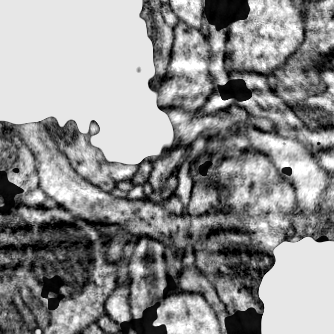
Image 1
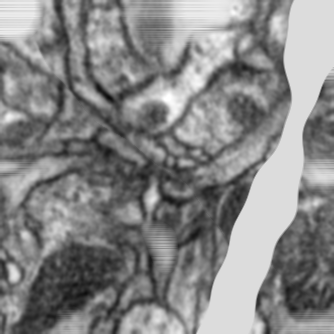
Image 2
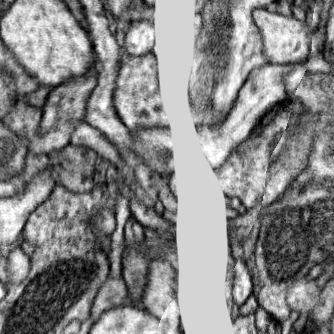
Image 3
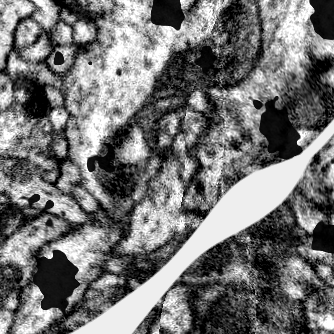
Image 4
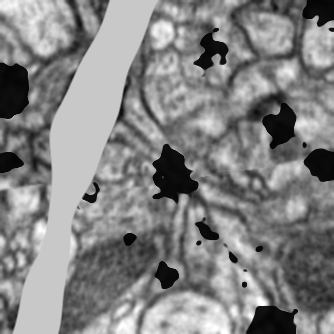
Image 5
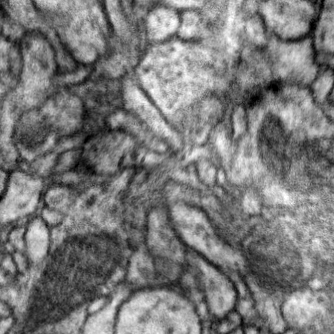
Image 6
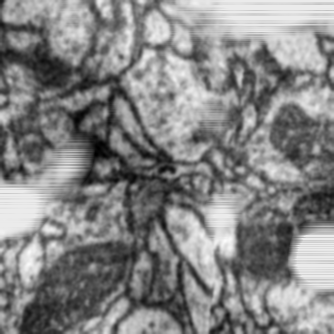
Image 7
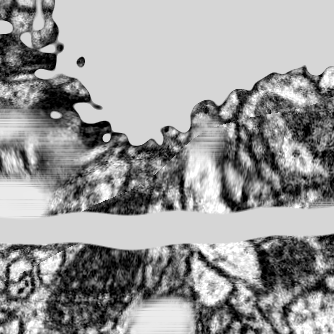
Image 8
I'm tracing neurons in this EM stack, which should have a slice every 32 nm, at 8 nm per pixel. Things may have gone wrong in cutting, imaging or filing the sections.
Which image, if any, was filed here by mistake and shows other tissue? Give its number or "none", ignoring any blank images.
4

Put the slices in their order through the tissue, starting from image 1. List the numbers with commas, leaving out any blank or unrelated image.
1, 2, 3, 5, 6, 7, 8

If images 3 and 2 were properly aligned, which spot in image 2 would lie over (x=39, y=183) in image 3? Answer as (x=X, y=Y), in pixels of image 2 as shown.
(x=48, y=163)

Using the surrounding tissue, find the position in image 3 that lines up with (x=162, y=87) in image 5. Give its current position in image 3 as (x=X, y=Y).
(x=138, y=92)

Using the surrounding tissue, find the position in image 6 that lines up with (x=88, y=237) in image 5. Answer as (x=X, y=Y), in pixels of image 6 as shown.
(x=58, y=232)

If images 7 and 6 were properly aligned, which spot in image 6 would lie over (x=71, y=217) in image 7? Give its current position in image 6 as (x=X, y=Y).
(x=70, y=205)

